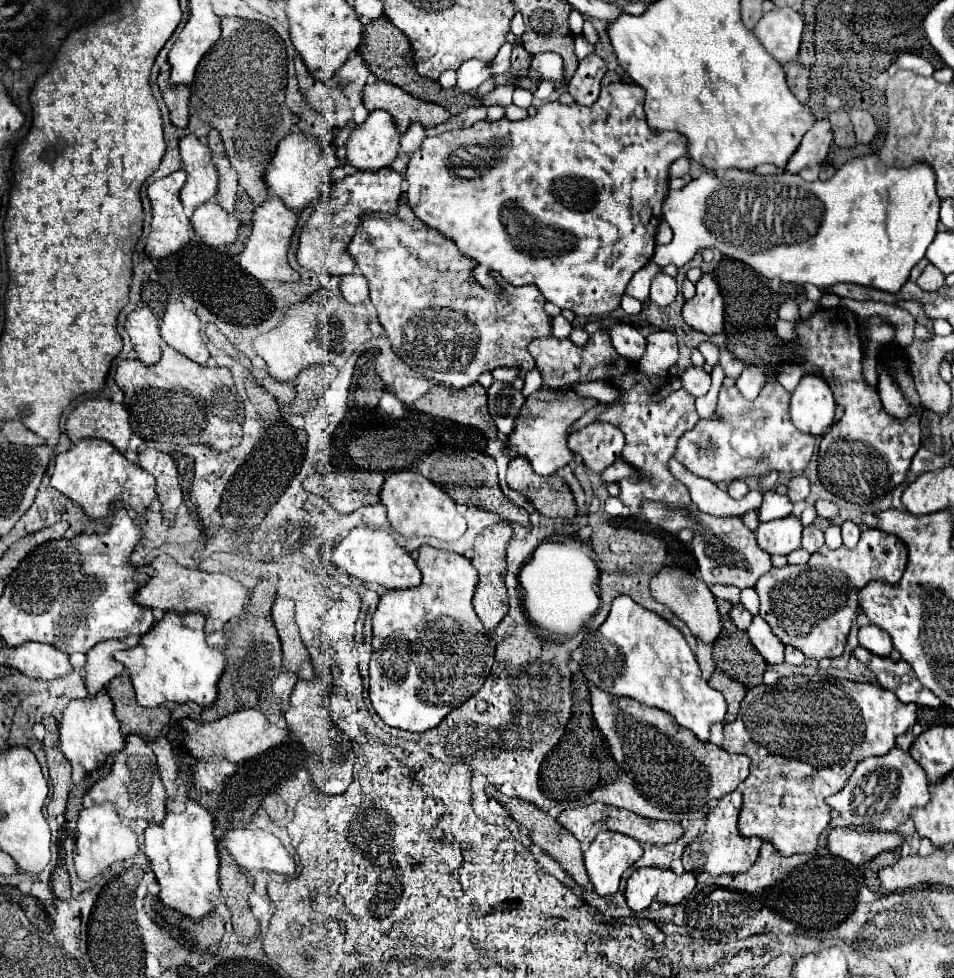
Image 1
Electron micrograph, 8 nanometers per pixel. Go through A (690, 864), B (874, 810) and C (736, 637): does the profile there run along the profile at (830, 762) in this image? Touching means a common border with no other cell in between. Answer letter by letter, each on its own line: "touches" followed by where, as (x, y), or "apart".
A: touches (738, 819)
B: touches (850, 776)
C: touches (755, 686)

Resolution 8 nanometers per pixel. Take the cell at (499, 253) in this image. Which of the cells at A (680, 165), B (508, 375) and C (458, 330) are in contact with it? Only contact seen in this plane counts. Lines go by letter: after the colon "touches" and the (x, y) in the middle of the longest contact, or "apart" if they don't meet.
A: touches (671, 164)
B: apart
C: touches (455, 247)

